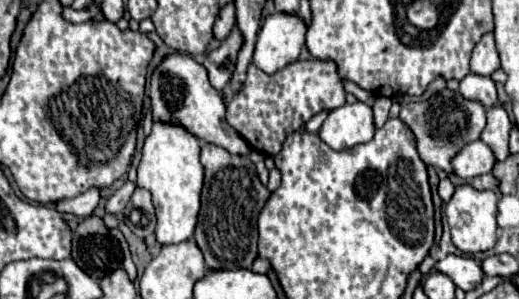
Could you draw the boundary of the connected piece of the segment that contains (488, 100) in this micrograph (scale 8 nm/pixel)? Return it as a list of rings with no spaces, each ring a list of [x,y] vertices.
[[[466,75],[460,81],[460,93],[466,99],[478,99],[486,109],[494,107],[498,103],[498,95],[496,95],[496,85],[492,81],[492,77],[484,77],[484,75]]]

